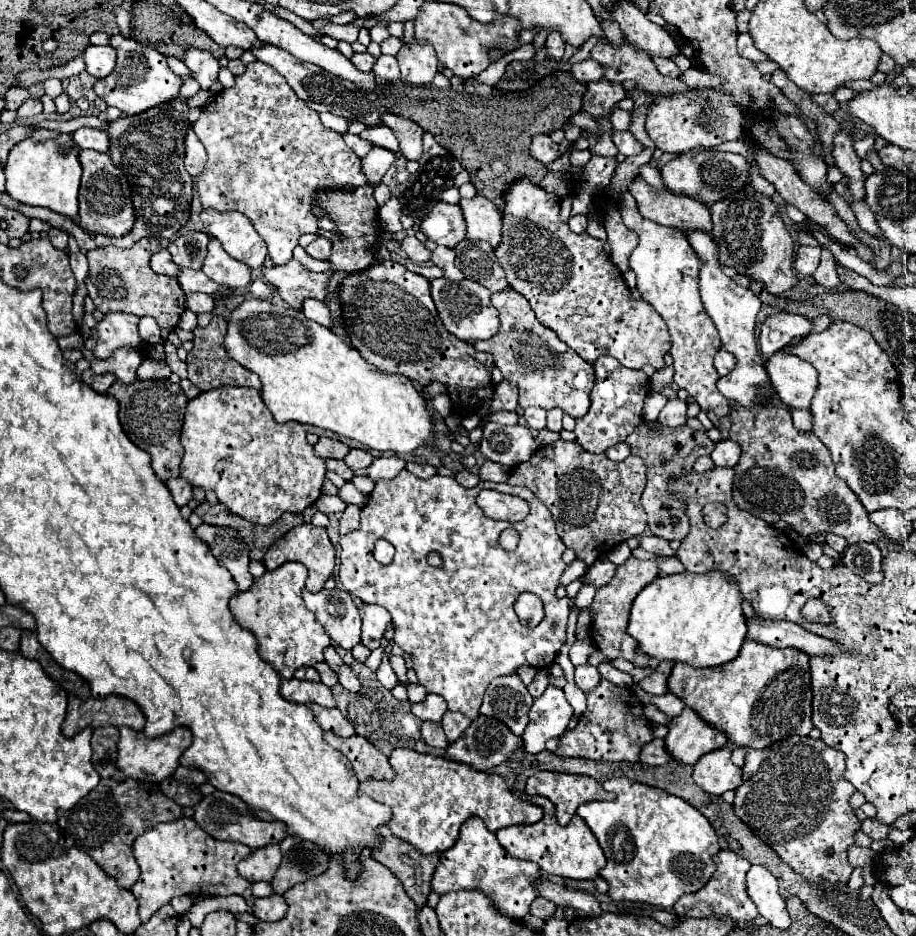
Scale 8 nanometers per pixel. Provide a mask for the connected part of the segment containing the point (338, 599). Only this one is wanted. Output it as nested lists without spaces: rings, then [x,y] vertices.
[[[305,589],[303,601],[339,647],[353,649],[361,641],[359,611],[347,591],[323,589],[319,593],[309,593]]]

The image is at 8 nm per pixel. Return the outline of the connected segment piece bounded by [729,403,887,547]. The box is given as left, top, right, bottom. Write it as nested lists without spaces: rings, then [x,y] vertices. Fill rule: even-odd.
[[[733,403],[731,413],[731,431],[729,439],[737,441],[741,445],[741,459],[735,465],[735,481],[733,481],[733,501],[739,509],[767,521],[769,525],[775,525],[777,521],[789,523],[799,535],[799,547],[805,547],[809,543],[811,535],[817,533],[835,533],[847,539],[847,545],[871,541],[879,543],[887,537],[881,533],[881,529],[875,529],[875,525],[869,521],[867,513],[863,511],[863,505],[851,493],[851,489],[835,475],[835,465],[831,461],[829,449],[813,435],[813,433],[799,433],[791,423],[791,413],[781,407],[753,407],[743,409],[741,405]],[[755,467],[767,469],[769,473],[751,473]]]

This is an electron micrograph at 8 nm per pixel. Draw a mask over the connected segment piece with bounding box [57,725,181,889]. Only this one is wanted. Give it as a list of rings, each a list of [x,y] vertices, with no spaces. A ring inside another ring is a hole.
[[[99,727],[93,731],[91,747],[93,747],[93,765],[101,777],[99,785],[75,807],[69,811],[59,811],[59,845],[63,849],[83,849],[89,853],[95,863],[111,875],[119,887],[129,889],[137,879],[139,879],[139,867],[135,863],[131,845],[133,841],[143,835],[147,829],[155,827],[157,823],[167,823],[175,821],[181,813],[181,807],[173,801],[167,799],[161,791],[159,785],[155,783],[143,783],[125,777],[117,765],[117,739],[119,739],[119,729],[117,727]]]

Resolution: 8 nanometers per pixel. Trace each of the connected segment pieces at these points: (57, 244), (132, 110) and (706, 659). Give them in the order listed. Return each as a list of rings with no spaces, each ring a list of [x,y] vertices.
[[[51,229],[47,233],[47,239],[51,241],[51,245],[55,249],[61,249],[61,251],[67,251],[67,233],[63,229]]]
[[[113,35],[111,45],[117,52],[116,67],[111,75],[107,75],[107,79],[99,79],[93,87],[95,93],[107,101],[107,105],[113,105],[127,115],[137,115],[179,97],[183,79],[169,69],[167,59],[159,51],[155,51],[153,47],[145,47],[133,39],[125,39],[121,35]]]
[[[723,573],[665,575],[655,579],[635,597],[629,613],[627,633],[639,643],[641,653],[655,657],[657,661],[679,661],[697,669],[725,665],[727,661],[739,655],[739,649],[745,641],[747,623],[741,609],[741,601],[743,601],[743,595],[739,587],[735,583],[729,583]]]

